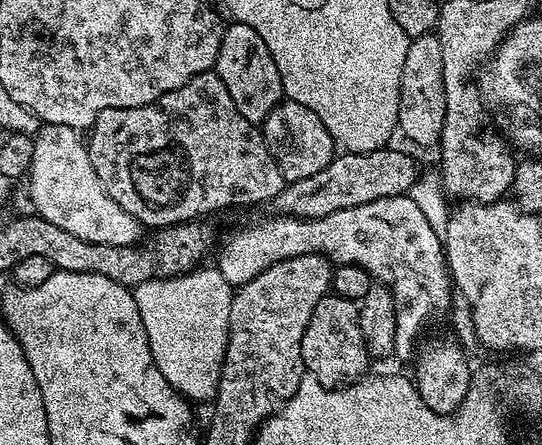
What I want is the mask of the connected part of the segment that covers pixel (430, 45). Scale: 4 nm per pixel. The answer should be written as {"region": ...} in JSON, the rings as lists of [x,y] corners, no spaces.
{"region":[[[435,34],[419,35],[406,49],[406,62],[402,64],[400,104],[398,105],[398,131],[420,147],[435,148],[442,137],[442,121],[446,121],[446,89],[442,81],[442,45]]]}

